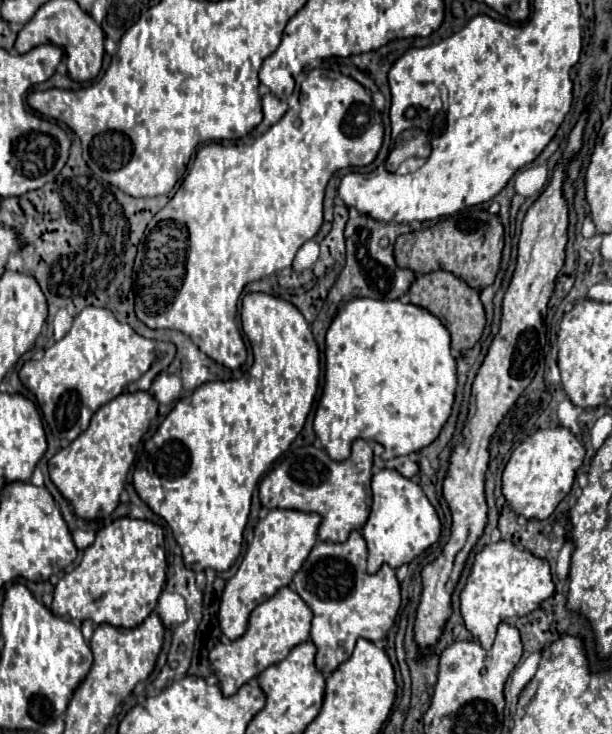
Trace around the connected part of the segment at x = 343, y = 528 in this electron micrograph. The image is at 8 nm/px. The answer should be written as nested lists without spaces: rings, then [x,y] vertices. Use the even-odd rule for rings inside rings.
[[[354,440],[352,442],[352,454],[350,458],[342,462],[334,462],[324,448],[316,448],[314,444],[288,450],[280,462],[262,478],[258,486],[260,502],[264,508],[292,508],[302,512],[316,512],[322,516],[322,522],[318,526],[318,538],[324,542],[344,542],[348,534],[356,528],[362,528],[368,520],[370,506],[372,506],[372,490],[370,490],[370,478],[372,478],[372,448],[366,440]]]

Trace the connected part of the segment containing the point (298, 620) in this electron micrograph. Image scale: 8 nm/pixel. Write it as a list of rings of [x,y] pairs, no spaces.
[[[288,586],[280,588],[272,598],[258,604],[248,618],[248,630],[232,642],[218,642],[210,654],[210,670],[218,676],[220,688],[224,696],[236,694],[236,690],[246,684],[250,678],[258,676],[268,666],[284,660],[288,652],[310,638],[310,622],[312,622],[312,610],[292,592]]]

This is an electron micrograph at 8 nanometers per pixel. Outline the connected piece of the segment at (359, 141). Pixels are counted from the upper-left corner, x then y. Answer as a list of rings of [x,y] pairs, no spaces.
[[[316,68],[308,72],[302,82],[300,110],[294,118],[284,114],[252,144],[204,144],[196,152],[188,176],[172,200],[148,224],[144,238],[140,240],[136,254],[134,300],[138,320],[150,328],[180,330],[218,364],[224,364],[226,368],[240,368],[246,362],[246,346],[236,324],[240,292],[248,282],[292,266],[296,250],[306,240],[314,238],[322,226],[322,200],[330,176],[340,168],[368,166],[382,146],[382,136],[384,128],[380,112],[374,108],[364,86],[340,72]]]

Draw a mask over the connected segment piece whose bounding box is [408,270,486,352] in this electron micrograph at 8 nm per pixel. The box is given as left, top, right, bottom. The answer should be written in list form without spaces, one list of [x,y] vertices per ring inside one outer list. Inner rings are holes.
[[[428,272],[422,276],[416,276],[416,280],[412,282],[410,290],[408,290],[410,302],[426,308],[428,312],[432,312],[434,316],[440,318],[440,322],[448,328],[450,336],[452,336],[452,348],[456,352],[464,352],[468,348],[472,348],[480,336],[482,330],[486,326],[486,316],[484,316],[484,306],[480,302],[480,294],[478,290],[470,288],[464,280],[448,274],[448,272]]]

